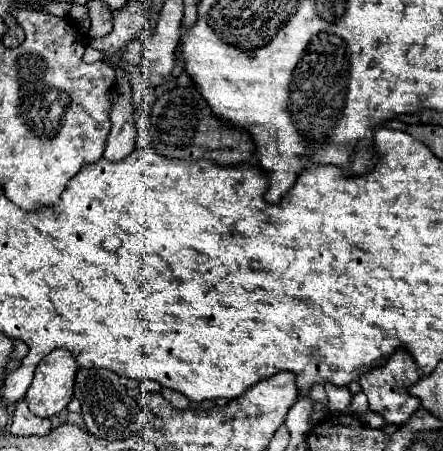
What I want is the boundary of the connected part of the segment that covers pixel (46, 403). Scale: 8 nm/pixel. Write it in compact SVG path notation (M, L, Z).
M54 349L36 367L26 393L30 411L38 417L54 417L68 407L74 395L78 363L66 349Z

